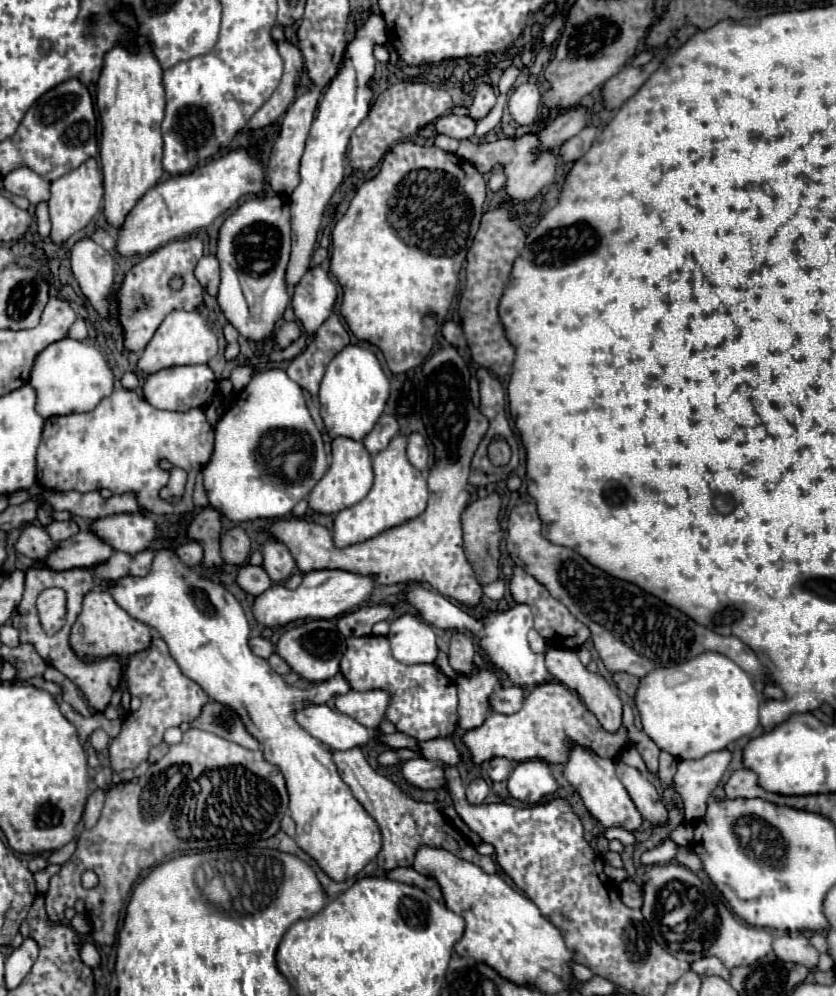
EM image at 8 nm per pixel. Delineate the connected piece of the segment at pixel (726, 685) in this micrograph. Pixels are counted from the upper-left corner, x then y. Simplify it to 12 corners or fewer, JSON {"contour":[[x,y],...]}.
{"contour":[[702,653],[648,673],[644,733],[704,757],[758,727],[752,679]]}

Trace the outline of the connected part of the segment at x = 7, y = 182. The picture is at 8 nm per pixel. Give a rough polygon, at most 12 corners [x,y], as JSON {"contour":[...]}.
{"contour":[[26,167],[4,177],[4,189],[32,205],[50,199],[50,181]]}

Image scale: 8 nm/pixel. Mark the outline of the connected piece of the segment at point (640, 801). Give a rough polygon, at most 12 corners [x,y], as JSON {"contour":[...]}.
{"contour":[[616,763],[616,773],[642,817],[668,825],[668,809],[638,769]]}

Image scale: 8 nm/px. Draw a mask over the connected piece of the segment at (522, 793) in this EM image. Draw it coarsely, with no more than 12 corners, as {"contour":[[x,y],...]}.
{"contour":[[542,759],[516,765],[508,791],[538,803],[558,789]]}

